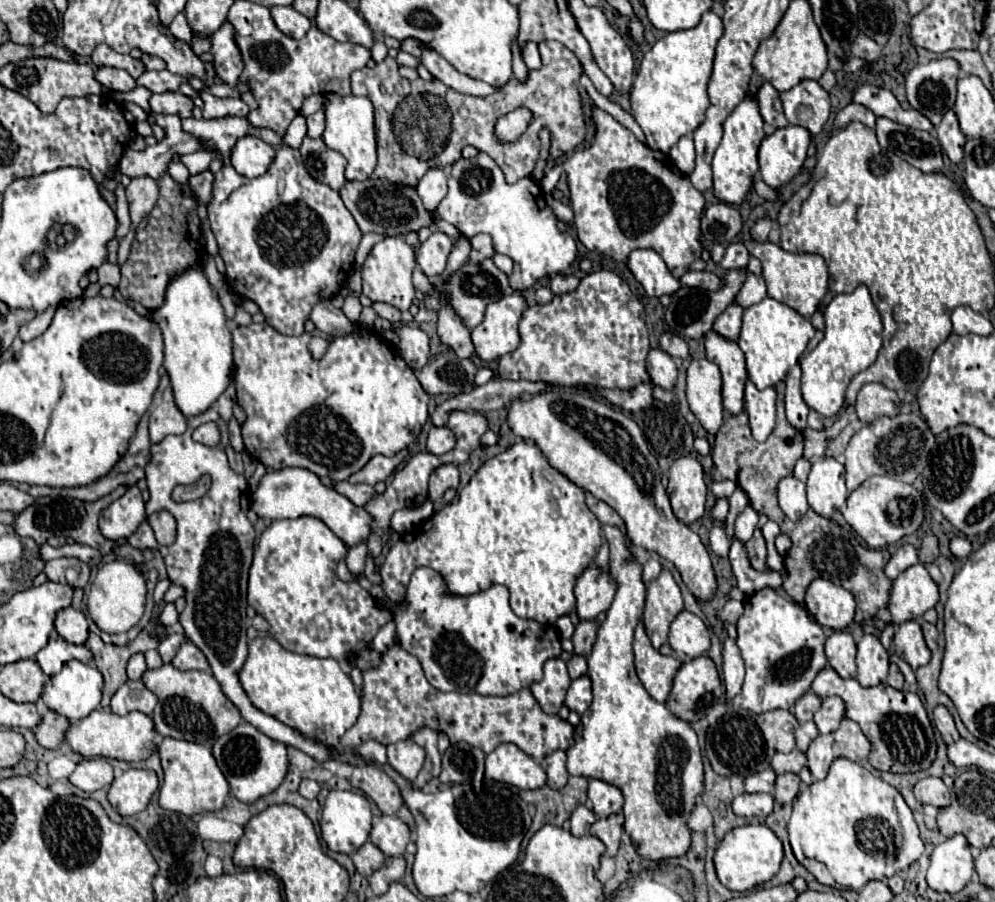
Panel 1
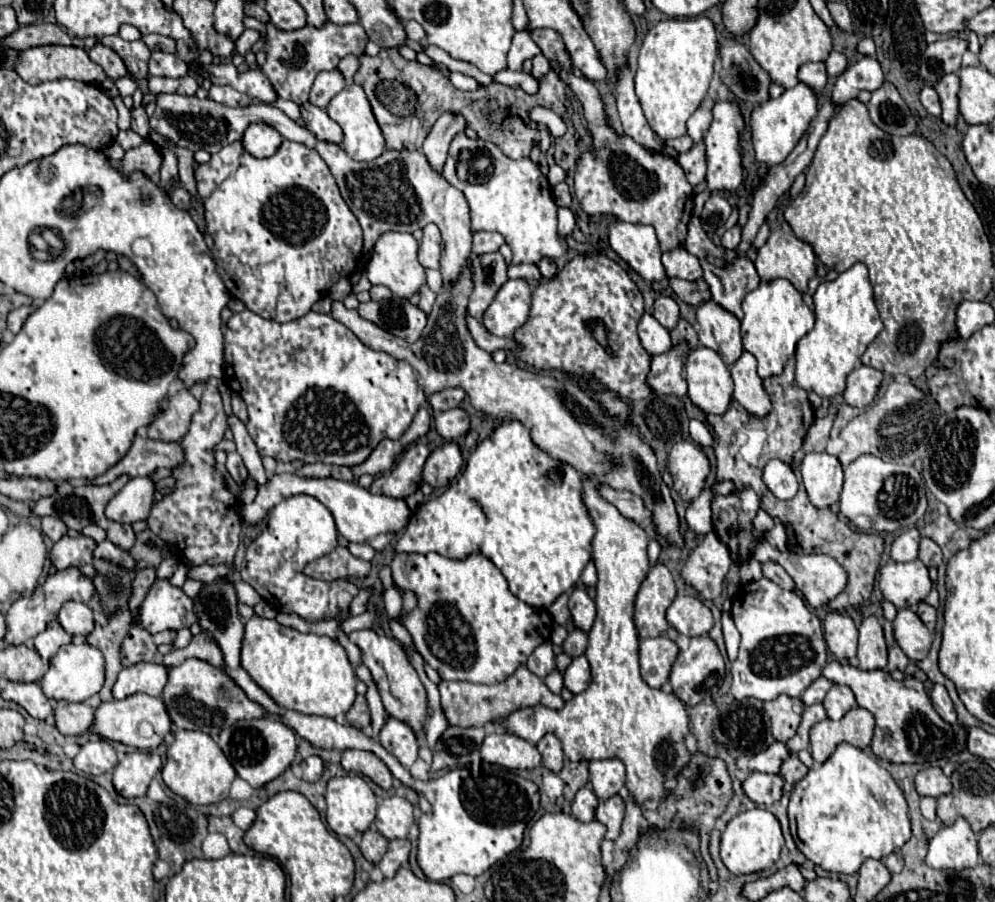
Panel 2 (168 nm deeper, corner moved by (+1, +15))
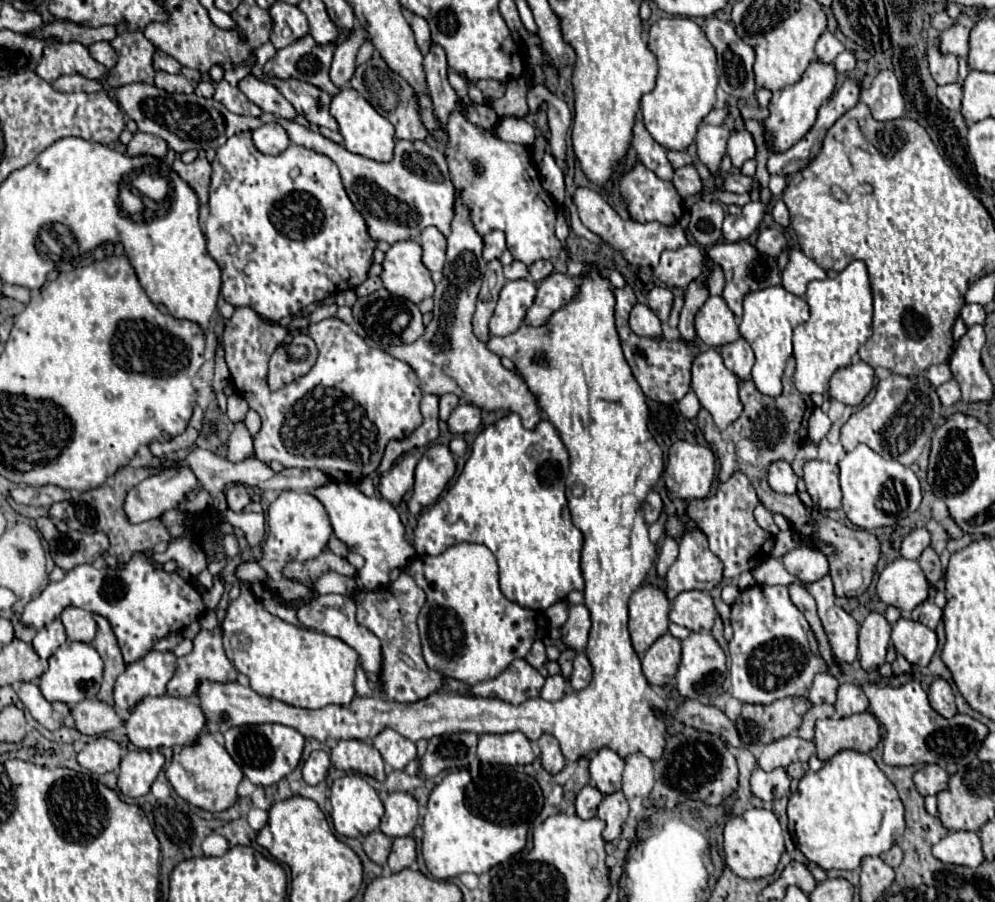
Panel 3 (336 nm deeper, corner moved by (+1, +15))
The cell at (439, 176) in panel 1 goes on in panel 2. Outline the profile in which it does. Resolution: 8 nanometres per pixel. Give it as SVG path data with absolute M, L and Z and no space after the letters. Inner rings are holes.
M449 111L439 115L439 119L435 121L427 139L423 141L423 153L427 155L433 169L437 169L437 171L443 169L447 149L449 149L453 135L459 133L459 131L465 131L465 129L467 129L467 121L465 121L463 115L455 115L455 113L449 113Z

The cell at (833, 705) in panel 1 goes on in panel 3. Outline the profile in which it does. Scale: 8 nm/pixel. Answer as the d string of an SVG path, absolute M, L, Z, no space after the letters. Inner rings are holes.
M843 683L839 685L837 691L837 701L835 701L835 713L837 717L849 717L853 713L863 713L867 711L867 697L861 691L861 687L853 685L853 683Z

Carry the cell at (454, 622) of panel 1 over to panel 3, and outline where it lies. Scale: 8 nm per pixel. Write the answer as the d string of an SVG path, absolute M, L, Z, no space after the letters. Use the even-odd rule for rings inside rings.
M457 543L441 555L415 555L405 569L425 591L427 601L419 613L423 657L429 669L467 685L495 679L513 659L523 659L533 641L545 639L549 621L545 613L509 601L499 589L499 569L485 545Z

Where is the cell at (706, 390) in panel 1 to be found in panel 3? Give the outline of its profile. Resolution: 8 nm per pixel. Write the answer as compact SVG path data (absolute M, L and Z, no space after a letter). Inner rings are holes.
M709 349L709 351L703 351L699 353L695 359L693 359L693 379L691 379L691 389L695 391L701 407L705 407L713 419L715 419L715 425L719 429L725 429L729 423L733 423L739 413L741 413L741 401L739 401L739 395L737 395L737 377L735 373L731 373L723 361L721 361L721 353L717 349Z

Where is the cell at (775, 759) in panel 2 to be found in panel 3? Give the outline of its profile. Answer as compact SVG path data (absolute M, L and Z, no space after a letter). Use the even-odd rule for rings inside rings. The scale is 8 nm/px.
M789 735L765 745L757 763L763 771L773 771L777 767L787 767L793 761L809 761L813 753L815 753L813 741L805 741L797 735Z

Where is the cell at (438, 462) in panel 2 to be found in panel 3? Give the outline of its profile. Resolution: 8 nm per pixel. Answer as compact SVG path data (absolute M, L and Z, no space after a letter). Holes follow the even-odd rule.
M431 445L415 469L415 491L409 499L409 511L421 513L433 505L455 475L455 457L447 445Z

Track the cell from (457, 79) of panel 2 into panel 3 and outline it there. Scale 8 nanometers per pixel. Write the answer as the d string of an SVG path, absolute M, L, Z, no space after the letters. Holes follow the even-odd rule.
M513 79L511 81L511 91L507 91L505 97L495 99L495 103L491 103L491 107L495 107L497 115L517 115L517 117L525 117L529 113L527 109L527 101L525 101L525 93L527 93L527 85L523 79Z

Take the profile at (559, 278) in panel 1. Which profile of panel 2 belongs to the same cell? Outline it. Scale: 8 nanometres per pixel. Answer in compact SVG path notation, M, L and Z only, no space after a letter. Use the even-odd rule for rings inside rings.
M543 257L541 261L539 261L539 271L541 271L541 277L543 279L549 279L549 277L553 277L555 273L557 273L557 267L555 267L555 263L553 263L553 259L549 259L549 257Z

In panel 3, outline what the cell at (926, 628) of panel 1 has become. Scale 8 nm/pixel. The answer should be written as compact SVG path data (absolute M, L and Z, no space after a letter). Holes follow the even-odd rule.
M925 601L925 603L921 603L919 607L913 609L913 621L919 621L929 629L937 627L937 623L941 621L941 615L943 615L943 611L931 601Z

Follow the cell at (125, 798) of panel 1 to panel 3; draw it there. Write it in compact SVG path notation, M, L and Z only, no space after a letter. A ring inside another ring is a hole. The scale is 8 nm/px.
M129 751L121 759L121 771L117 785L127 797L143 797L149 793L151 783L157 779L165 757L153 755L149 751Z

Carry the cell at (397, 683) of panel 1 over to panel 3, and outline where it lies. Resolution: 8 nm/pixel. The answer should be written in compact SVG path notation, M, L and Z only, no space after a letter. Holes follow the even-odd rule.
M515 659L493 681L481 681L469 689L475 697L497 697L507 703L523 703L541 693L545 679L525 659Z

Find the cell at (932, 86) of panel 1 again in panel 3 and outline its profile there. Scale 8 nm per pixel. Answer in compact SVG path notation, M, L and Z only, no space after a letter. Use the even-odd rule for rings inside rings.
M963 13L951 29L941 33L941 45L939 45L941 53L953 53L957 57L967 55L969 53L969 33L973 25L975 21L967 13Z

